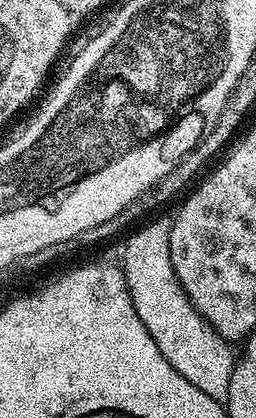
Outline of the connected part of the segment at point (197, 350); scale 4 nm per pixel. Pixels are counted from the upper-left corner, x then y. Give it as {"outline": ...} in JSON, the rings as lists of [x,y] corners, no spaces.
{"outline":[[[149,221],[138,227],[143,229],[135,228],[125,238],[126,246],[122,249],[122,261],[120,260],[120,268],[126,277],[126,286],[136,307],[136,315],[140,315],[140,323],[148,327],[148,335],[156,339],[160,355],[164,355],[164,359],[168,359],[168,363],[172,363],[172,367],[176,367],[176,371],[180,371],[180,375],[184,375],[184,379],[192,383],[192,387],[204,391],[204,395],[212,399],[225,402],[236,360],[235,350],[233,353],[230,350],[233,349],[231,342],[225,341],[198,314],[196,307],[180,287],[170,254],[170,221]]]}

